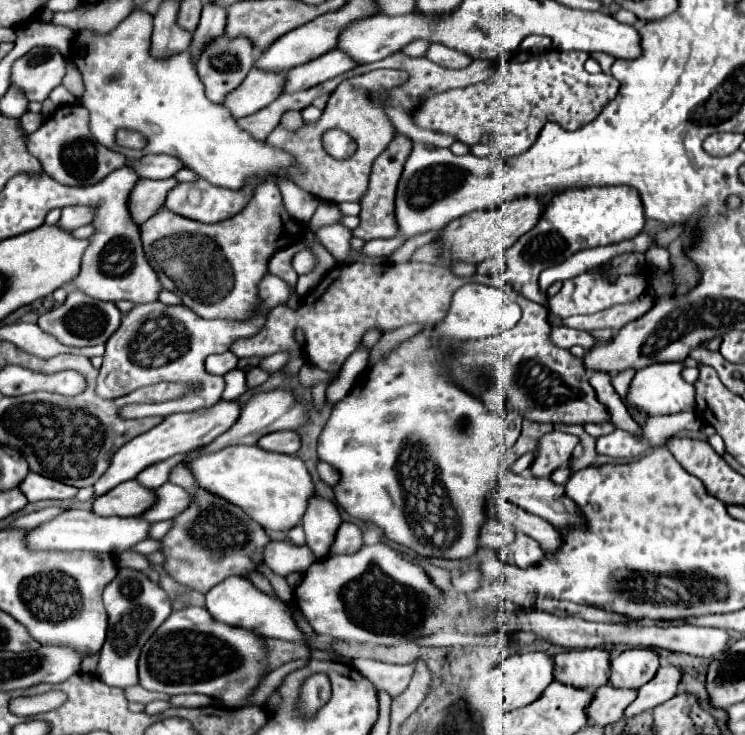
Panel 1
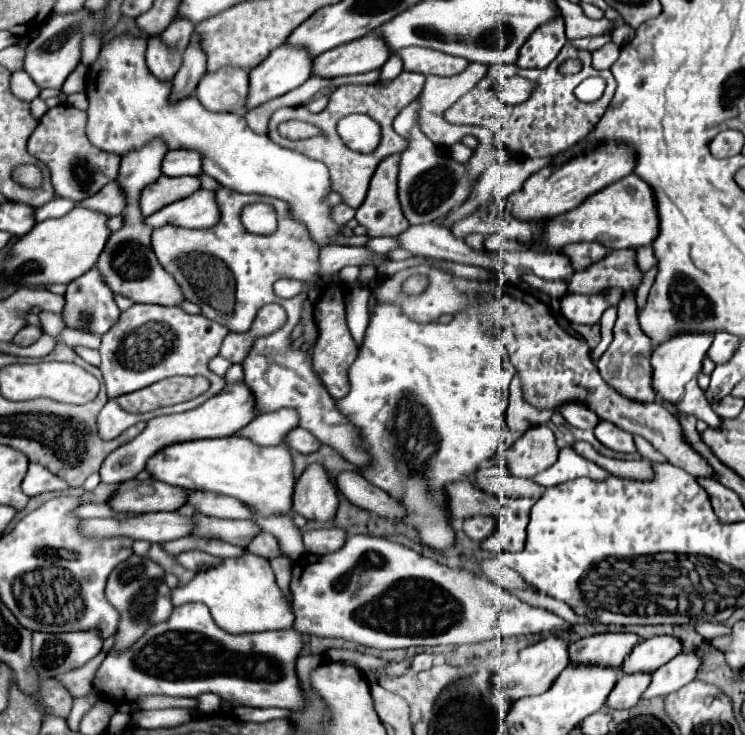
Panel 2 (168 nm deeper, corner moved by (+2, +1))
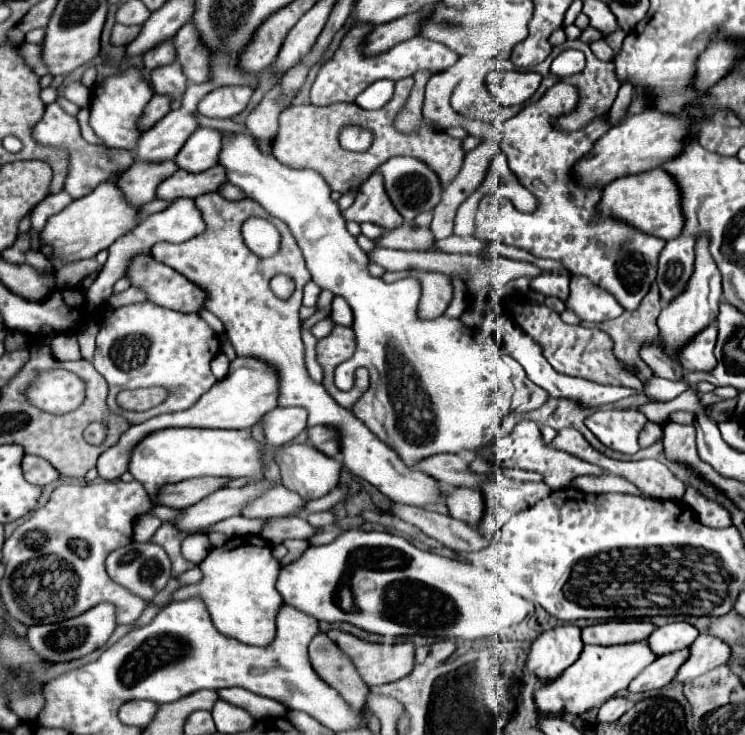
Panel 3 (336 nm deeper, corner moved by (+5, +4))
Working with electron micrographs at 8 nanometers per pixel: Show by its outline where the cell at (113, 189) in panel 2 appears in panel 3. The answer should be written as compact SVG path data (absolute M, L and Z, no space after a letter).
M173 160L163 164L135 162L127 172L123 172L123 176L117 178L117 186L131 206L141 208L143 204L155 200L155 188L159 180L165 180L175 170L177 164Z

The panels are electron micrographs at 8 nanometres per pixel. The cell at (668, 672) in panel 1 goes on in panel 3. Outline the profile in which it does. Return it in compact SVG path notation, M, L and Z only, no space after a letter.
M699 636L689 646L687 660L679 666L679 672L675 674L673 682L689 682L721 664L725 664L729 658L729 646L713 636Z

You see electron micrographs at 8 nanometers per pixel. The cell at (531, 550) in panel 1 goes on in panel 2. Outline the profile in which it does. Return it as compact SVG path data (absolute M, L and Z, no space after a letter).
M534 497L502 499L502 511L496 517L496 531L486 537L480 547L488 549L490 553L518 551L518 547L522 547L526 541L526 523L534 503Z

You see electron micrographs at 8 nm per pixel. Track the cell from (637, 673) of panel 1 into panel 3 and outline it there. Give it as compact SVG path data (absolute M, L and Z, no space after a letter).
M675 622L675 624L655 628L655 632L647 638L647 644L651 652L655 652L655 656L663 656L669 652L689 648L697 636L699 632L691 624Z

